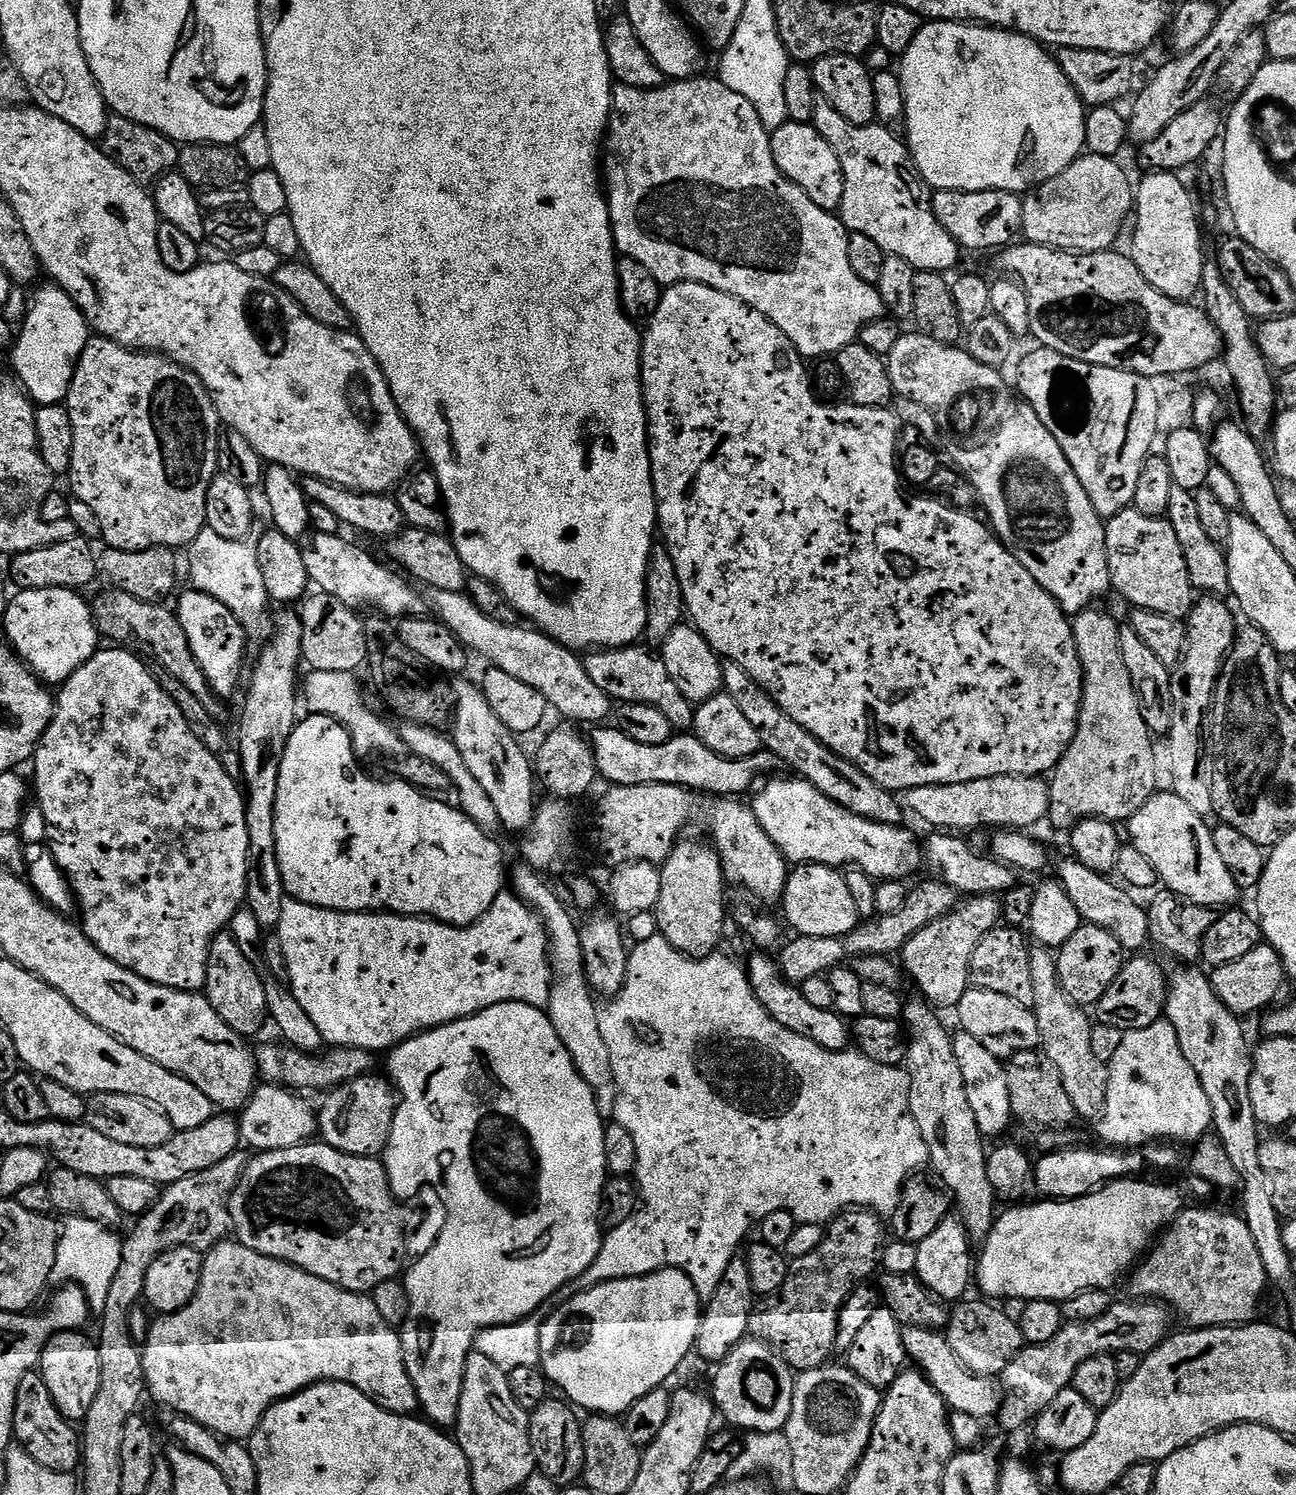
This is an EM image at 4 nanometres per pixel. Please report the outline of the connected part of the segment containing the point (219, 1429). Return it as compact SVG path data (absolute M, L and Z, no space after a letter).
M232 1238L208 1249L204 1256L200 1285L194 1298L182 1310L169 1316L161 1315L151 1321L148 1338L143 1341L142 1351L144 1354L144 1387L147 1395L153 1396L162 1407L169 1408L169 1413L190 1418L194 1422L206 1426L211 1432L225 1436L227 1440L247 1441L277 1400L284 1400L287 1396L297 1396L305 1388L311 1388L313 1384L321 1382L354 1386L358 1390L362 1390L362 1394L366 1394L366 1398L370 1398L378 1406L399 1416L413 1415L418 1408L414 1382L410 1382L410 1374L404 1365L400 1332L393 1325L388 1324L386 1318L382 1318L375 1299L371 1295L342 1290L322 1278L314 1278L314 1274L306 1274L306 1270L258 1254Z

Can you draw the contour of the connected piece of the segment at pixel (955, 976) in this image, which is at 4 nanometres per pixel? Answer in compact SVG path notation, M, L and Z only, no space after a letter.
M969 896L957 903L953 912L947 912L926 930L918 930L906 942L902 953L902 968L920 987L919 995L937 1009L954 1010L962 1002L962 994L970 987L970 962L978 942L1000 923L1000 904L996 896Z

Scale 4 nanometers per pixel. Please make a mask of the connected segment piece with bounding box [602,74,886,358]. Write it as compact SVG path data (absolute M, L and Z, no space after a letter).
M701 74L691 80L674 80L658 88L616 84L612 90L612 114L608 118L608 130L602 141L602 176L606 181L612 237L620 256L629 256L642 262L642 266L646 266L646 270L650 270L650 274L654 274L662 286L701 284L738 298L774 322L774 326L778 326L778 330L790 338L790 342L805 358L831 357L848 344L857 343L862 329L885 315L886 309L876 286L862 282L862 278L858 278L858 274L854 274L854 269L850 267L850 257L846 254L850 233L839 215L822 210L822 206L814 206L814 202L810 202L810 198L806 198L806 194L794 186L794 182L790 182L782 170L778 170L772 153L771 135L762 126L754 106L750 106L742 94L734 94L734 90L730 90L730 86L723 84L719 78L712 77L711 80L707 74Z

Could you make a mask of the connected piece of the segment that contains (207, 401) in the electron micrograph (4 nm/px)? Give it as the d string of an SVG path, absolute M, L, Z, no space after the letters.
M93 335L88 345L82 350L80 360L76 363L76 373L72 385L68 387L66 407L70 414L70 422L74 426L74 454L72 455L71 495L77 500L86 502L90 510L94 510L100 527L99 539L109 548L118 550L150 550L151 548L183 549L194 542L198 534L205 528L206 490L210 482L218 475L216 451L218 438L222 431L222 421L216 412L212 394L204 384L191 372L166 356L154 352L142 352L127 348L105 336Z

